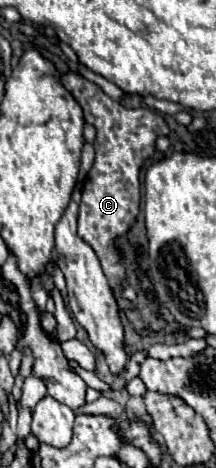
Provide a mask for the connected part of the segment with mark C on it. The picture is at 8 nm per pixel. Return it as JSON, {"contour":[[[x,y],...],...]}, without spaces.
{"contour":[[[75,71],[63,73],[61,85],[81,105],[85,123],[91,123],[97,129],[97,137],[93,143],[95,161],[83,183],[77,233],[83,241],[87,241],[93,247],[93,251],[101,259],[109,285],[119,287],[125,279],[125,267],[113,243],[117,237],[123,237],[135,223],[141,199],[141,183],[139,183],[141,167],[155,153],[157,129],[159,135],[169,135],[169,127],[157,111],[149,107],[127,109],[121,103],[107,97],[95,83],[87,81]]]}

